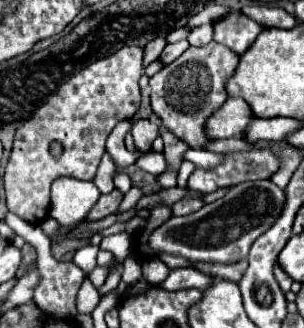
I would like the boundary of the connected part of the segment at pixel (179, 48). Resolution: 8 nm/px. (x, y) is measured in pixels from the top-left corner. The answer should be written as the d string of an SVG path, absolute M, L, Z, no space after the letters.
M182 39L182 41L178 41L178 43L172 43L172 45L166 45L164 51L162 51L162 55L160 55L160 63L162 63L162 65L172 63L174 59L178 59L178 55L182 55L182 51L184 51L186 47L188 47L188 41L186 41L186 39Z

